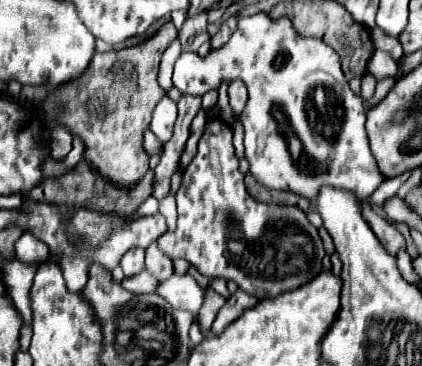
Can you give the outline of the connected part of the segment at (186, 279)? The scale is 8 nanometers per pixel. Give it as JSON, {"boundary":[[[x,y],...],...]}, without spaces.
{"boundary":[[[171,275],[167,281],[161,281],[157,293],[163,295],[173,307],[191,311],[193,315],[199,313],[207,297],[207,289],[201,287],[191,275]]]}

